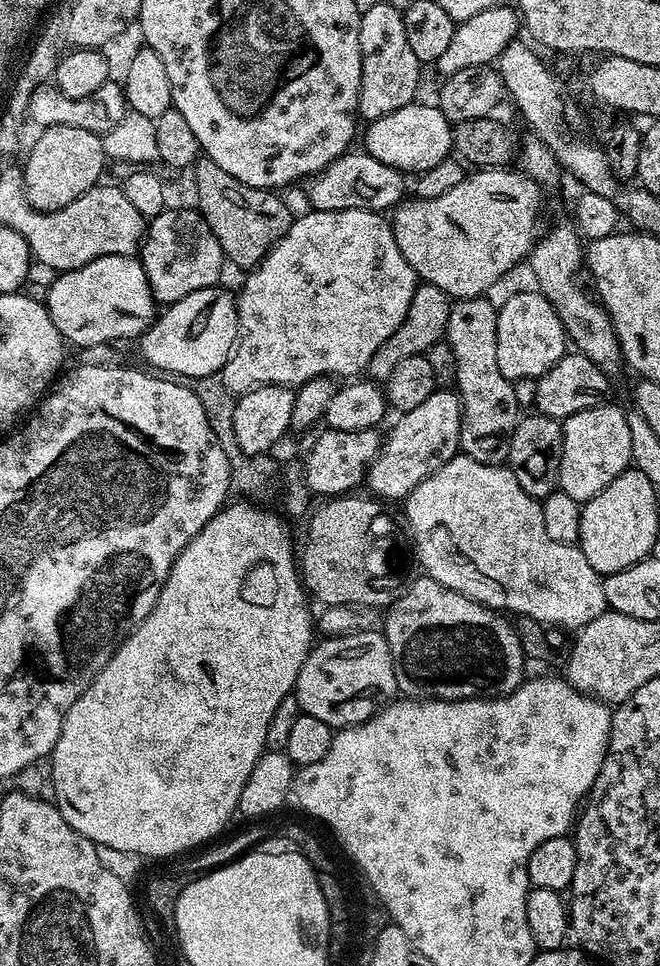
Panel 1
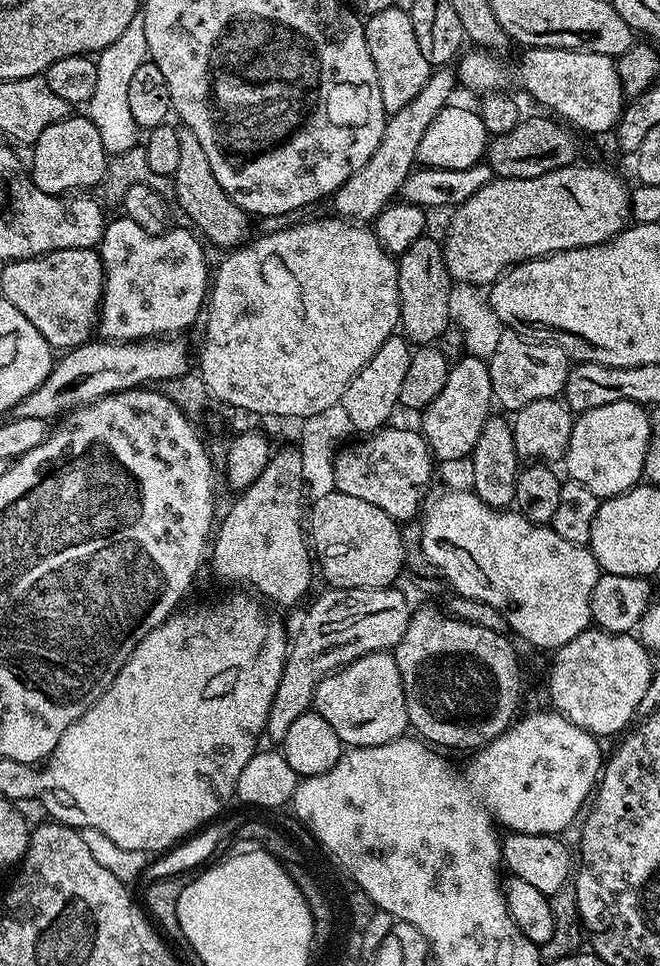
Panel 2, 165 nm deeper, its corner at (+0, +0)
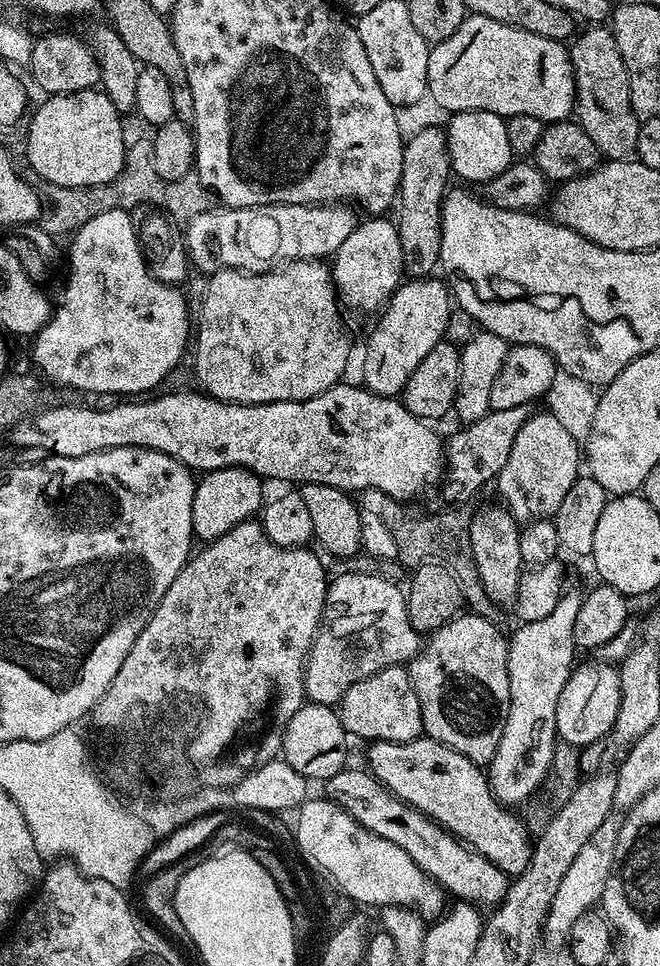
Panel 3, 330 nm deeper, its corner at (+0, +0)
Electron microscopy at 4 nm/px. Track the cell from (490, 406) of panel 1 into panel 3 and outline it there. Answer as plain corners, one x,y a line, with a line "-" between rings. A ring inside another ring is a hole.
502,504
479,507
470,524
469,540
475,566
486,594
499,606
511,605
517,596
524,563
520,552
520,526
512,513

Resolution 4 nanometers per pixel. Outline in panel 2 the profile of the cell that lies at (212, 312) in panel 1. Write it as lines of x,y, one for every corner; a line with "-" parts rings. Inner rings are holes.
103,338
93,339
77,348
69,348
55,361
50,374
18,406
25,416
51,417
51,412
67,413
73,408
83,408
115,392
151,385
151,380
167,382
189,371
188,348
180,338
149,338
131,342
113,342

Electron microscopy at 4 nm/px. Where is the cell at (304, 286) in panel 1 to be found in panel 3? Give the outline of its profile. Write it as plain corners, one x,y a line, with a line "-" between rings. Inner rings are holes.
294,260
283,265
281,272
271,272
265,270
262,272
241,272
239,268
220,268
208,276
209,289
206,290
205,306
202,308
202,316
200,323
194,328
194,348
196,344
196,376
200,379
199,387
203,389
207,395
213,396
215,400
225,400
227,404
269,404
270,402
286,402
287,400
309,400
318,394
322,394
326,390
330,390
335,384
341,383
344,371
348,368
348,336
344,332
336,332
336,304
338,305
338,297
336,289
332,282
332,273
327,263
318,260

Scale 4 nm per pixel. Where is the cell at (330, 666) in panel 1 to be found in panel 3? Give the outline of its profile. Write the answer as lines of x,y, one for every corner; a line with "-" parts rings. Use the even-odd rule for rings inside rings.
404,666
383,668
378,674
350,686
339,702
338,715
349,737
356,739
357,736
363,742
385,740
405,744
417,739
424,731
418,694
414,694
414,686

